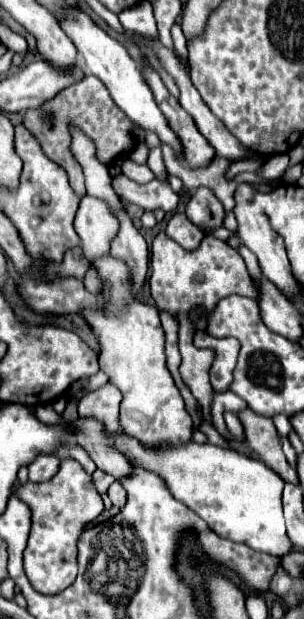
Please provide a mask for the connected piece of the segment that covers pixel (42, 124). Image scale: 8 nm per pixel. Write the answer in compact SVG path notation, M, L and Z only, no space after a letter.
M86 76L84 80L64 88L56 98L52 98L52 102L46 102L44 106L40 106L40 110L26 112L26 128L36 136L44 154L48 154L48 158L52 162L56 162L58 166L62 166L66 170L72 190L76 190L76 194L80 194L80 196L84 196L84 174L82 174L80 164L74 162L74 156L70 152L68 122L74 122L76 126L80 126L94 140L96 152L104 164L110 162L114 156L120 156L134 148L132 130L136 128L136 124L128 122L128 116L120 110L108 112L106 108L110 104L110 100L106 102L106 98L110 98L106 92L106 86L96 76Z

